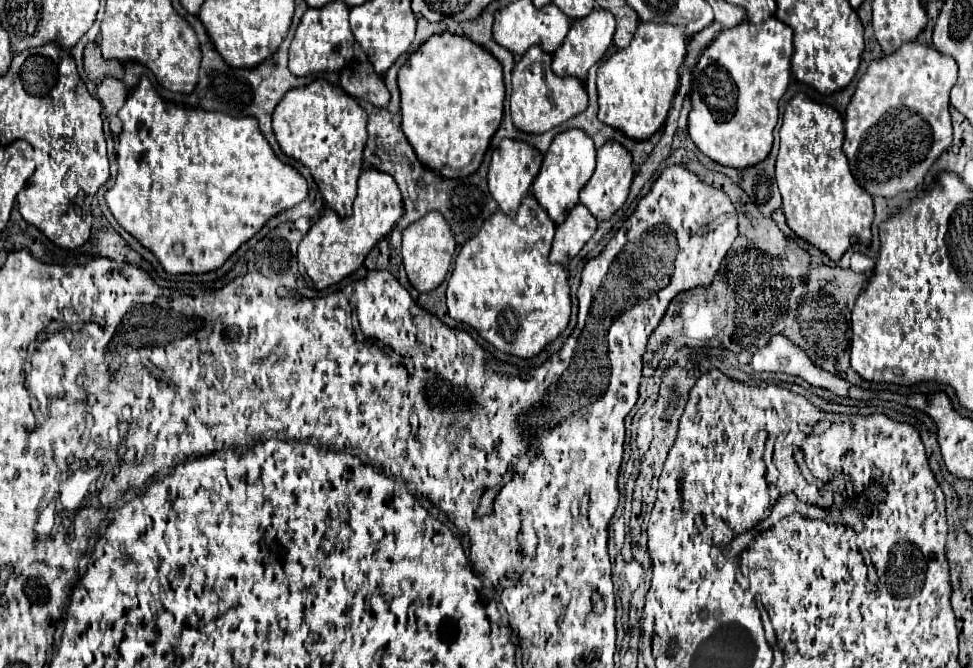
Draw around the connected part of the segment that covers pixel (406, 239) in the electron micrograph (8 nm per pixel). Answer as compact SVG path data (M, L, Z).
M429 212L423 218L419 218L419 222L413 222L403 230L403 250L401 250L403 266L411 284L419 292L429 292L445 280L453 254L455 254L455 238L439 212Z

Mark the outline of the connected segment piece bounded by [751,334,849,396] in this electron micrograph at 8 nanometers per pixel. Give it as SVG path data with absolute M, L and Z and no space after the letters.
M773 336L767 346L753 354L751 366L755 372L785 372L791 376L801 376L811 386L827 388L839 396L847 396L847 380L841 376L819 368L799 346L795 346L787 336Z

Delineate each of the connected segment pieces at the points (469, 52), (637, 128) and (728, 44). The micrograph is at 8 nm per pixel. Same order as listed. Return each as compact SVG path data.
M443 32L431 36L399 70L401 128L417 158L445 178L473 174L503 120L503 70L483 46Z
M641 22L627 48L613 52L597 70L599 120L625 132L633 140L647 140L655 134L671 108L679 86L679 68L687 54L685 30L673 24Z
M775 16L761 24L741 22L735 28L723 30L703 50L697 66L693 68L693 90L691 90L691 114L689 114L689 136L695 146L711 160L747 168L767 158L773 146L773 130L779 118L779 100L785 94L791 80L791 56L793 56L793 30L779 22Z

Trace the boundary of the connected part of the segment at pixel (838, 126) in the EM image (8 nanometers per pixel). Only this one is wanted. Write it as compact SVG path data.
M805 94L793 96L783 114L783 126L779 130L781 148L775 166L775 178L779 184L779 192L783 196L783 212L787 218L787 226L803 240L825 252L831 260L841 260L841 256L855 244L871 244L871 224L873 224L873 198L867 194L853 178L849 170L847 156L843 154L843 116L825 104L813 102Z

